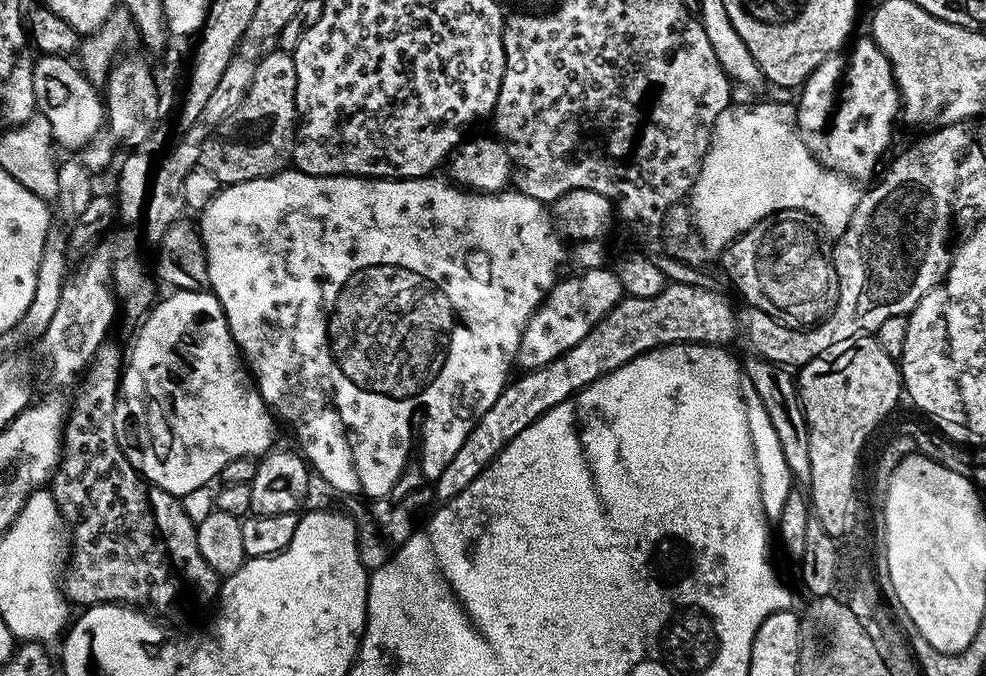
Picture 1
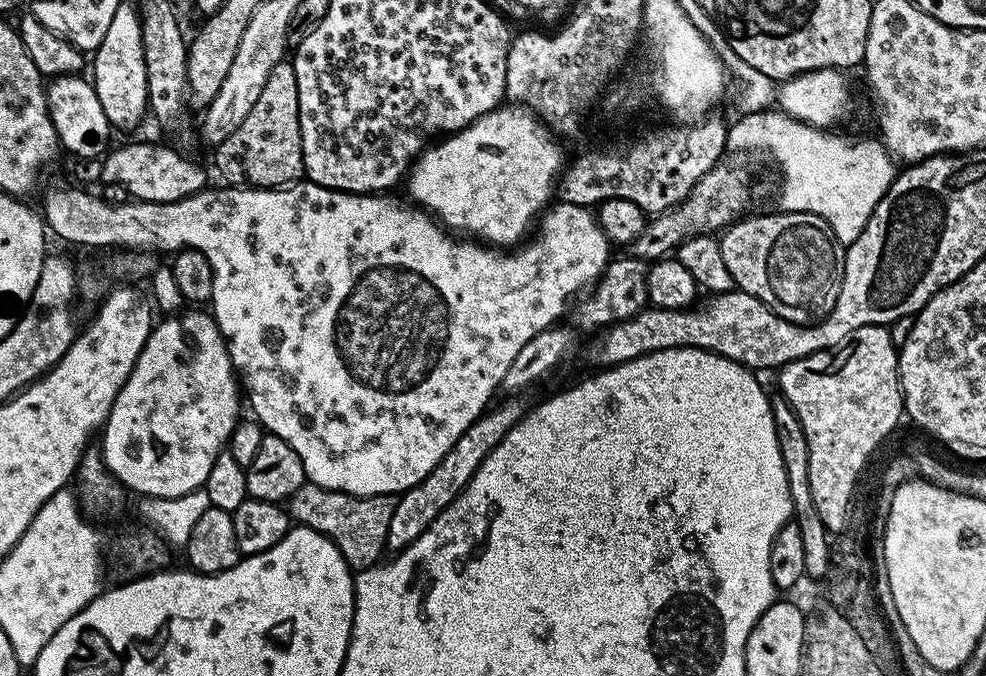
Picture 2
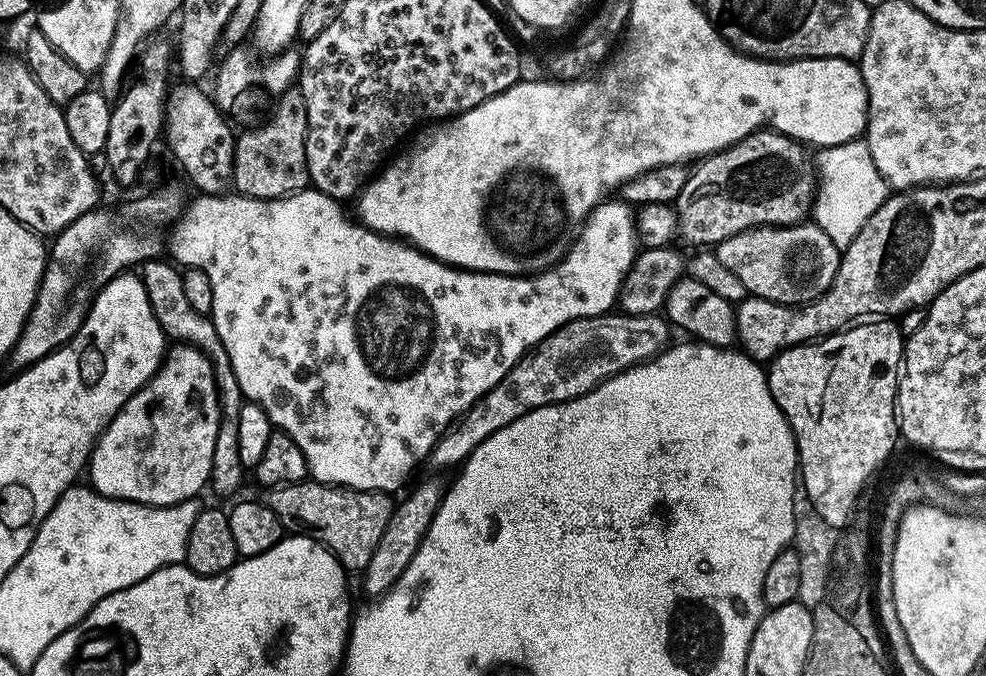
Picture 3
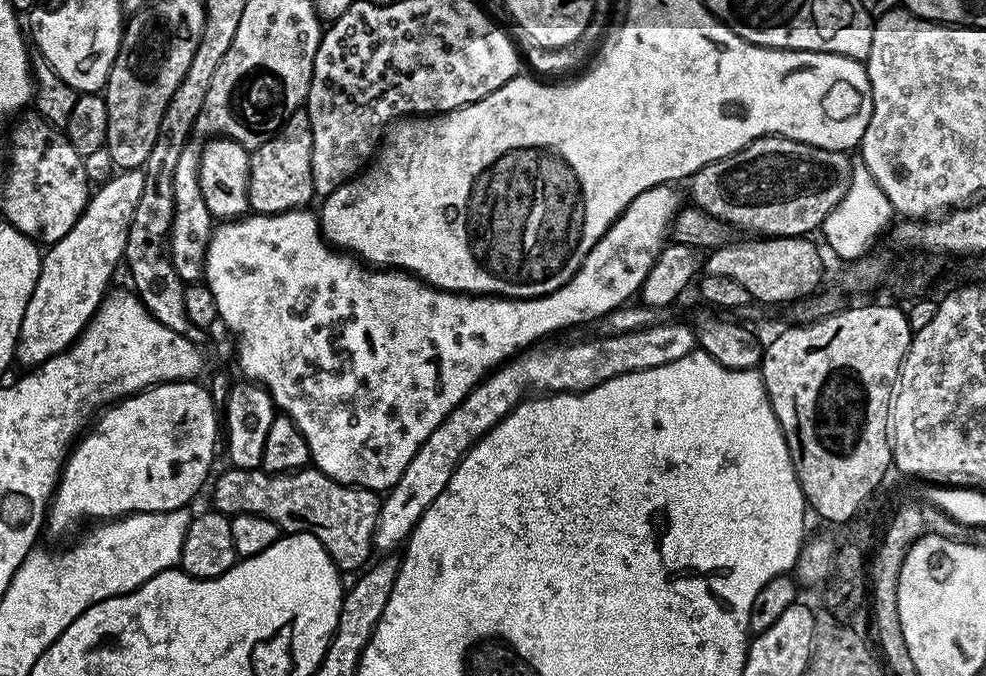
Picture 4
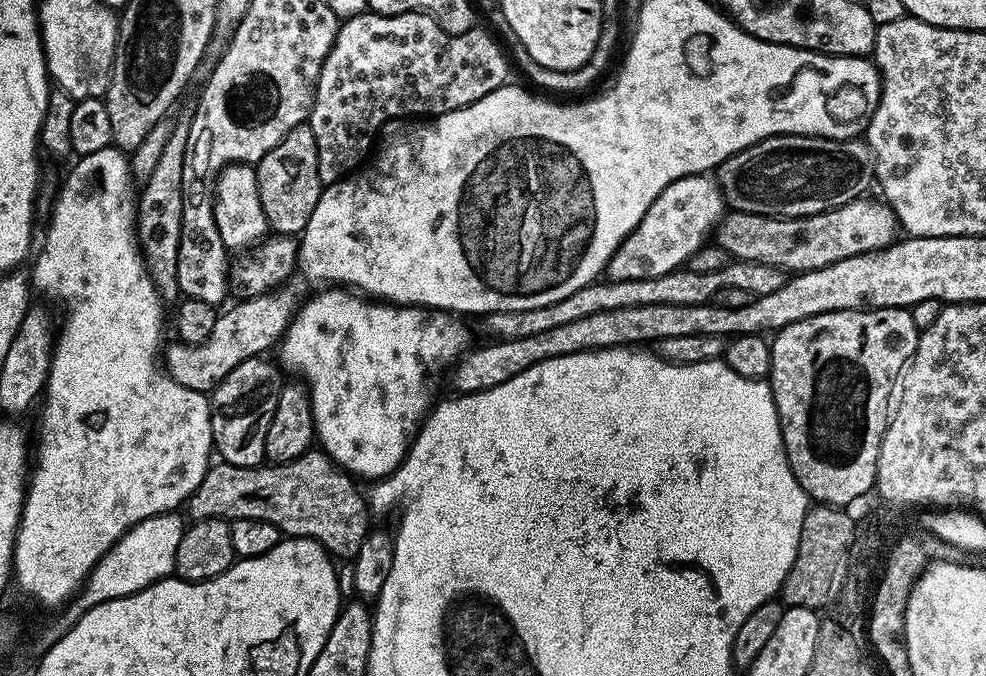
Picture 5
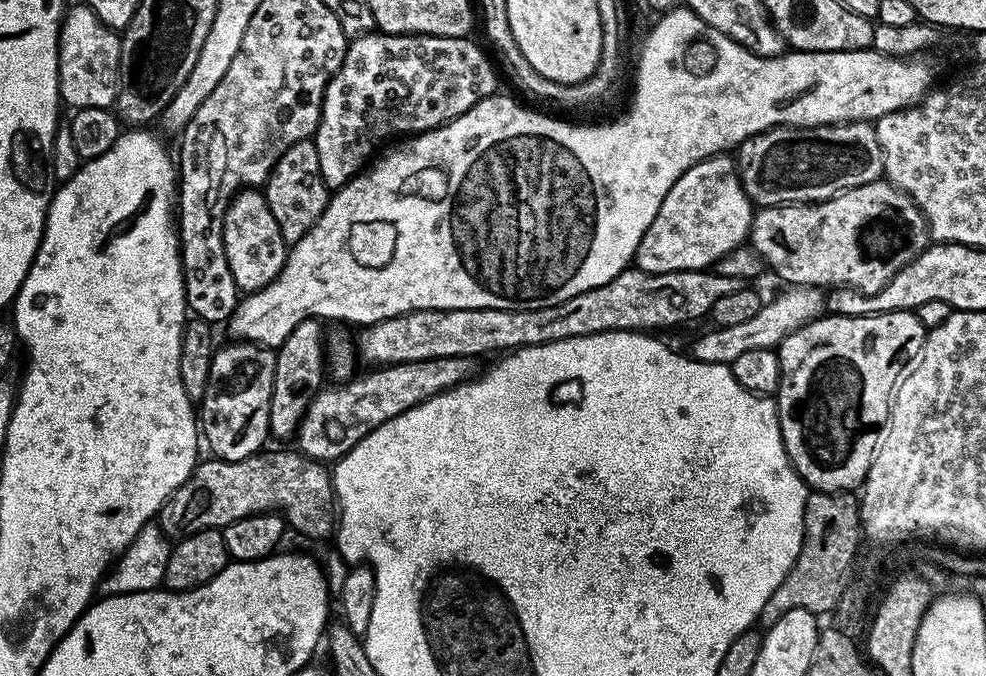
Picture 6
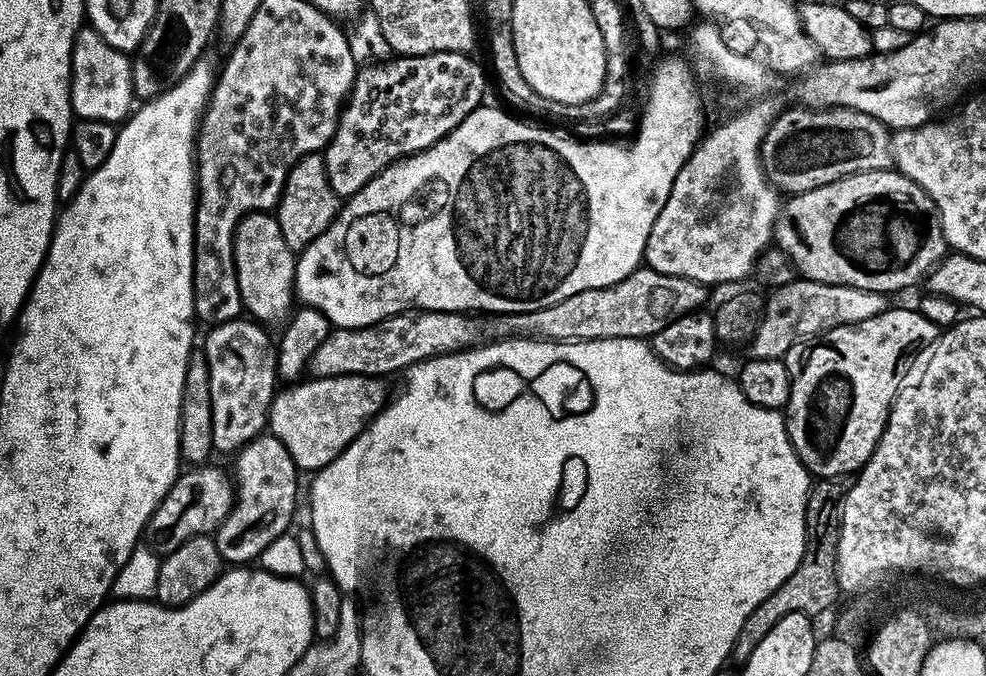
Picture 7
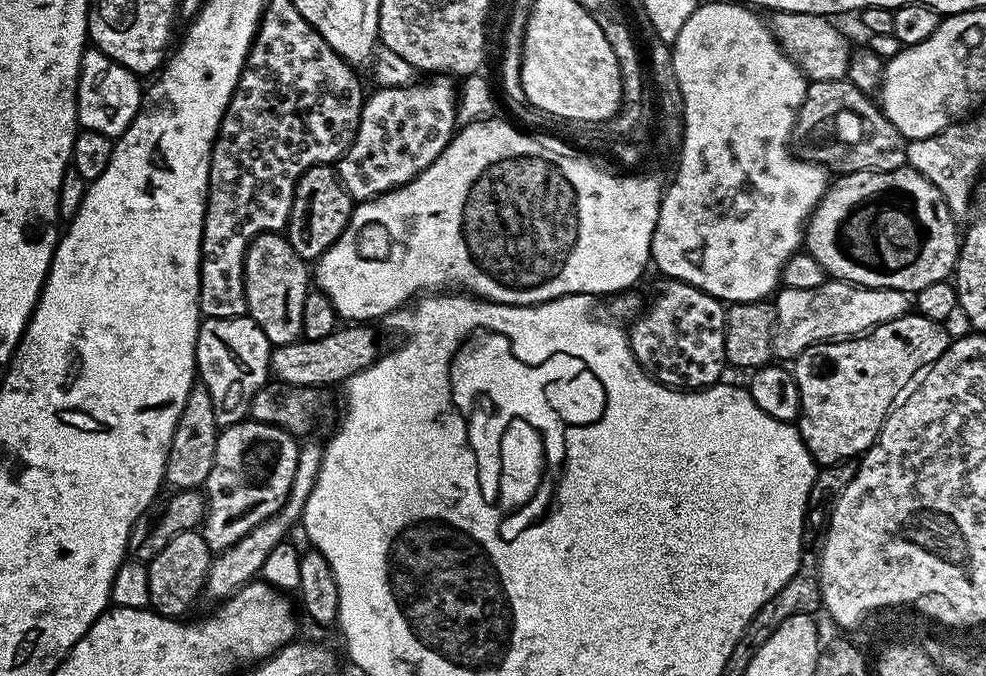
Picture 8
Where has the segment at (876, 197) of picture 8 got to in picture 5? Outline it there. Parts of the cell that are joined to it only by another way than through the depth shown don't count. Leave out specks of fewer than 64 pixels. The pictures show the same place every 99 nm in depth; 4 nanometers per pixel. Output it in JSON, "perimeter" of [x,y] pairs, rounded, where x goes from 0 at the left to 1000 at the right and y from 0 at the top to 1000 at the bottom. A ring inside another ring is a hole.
{"perimeter":[[[880,294],[864,296],[852,308],[843,308],[841,314],[831,314],[825,320],[762,320],[759,314],[738,311],[724,339],[724,358],[729,367],[736,370],[739,380],[773,388],[777,393],[793,396],[799,405],[830,399],[854,382],[862,382],[875,373],[889,373],[909,359],[911,327],[907,311],[896,294]]]}

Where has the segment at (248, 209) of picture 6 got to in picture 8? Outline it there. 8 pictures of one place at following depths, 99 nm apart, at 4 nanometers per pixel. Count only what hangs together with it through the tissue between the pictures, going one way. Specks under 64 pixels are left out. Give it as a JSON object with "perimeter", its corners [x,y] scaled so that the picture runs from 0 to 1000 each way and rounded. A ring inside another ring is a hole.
{"perimeter":[[[267,343],[254,358],[247,383],[247,433],[252,448],[252,466],[262,482],[266,482],[266,494],[277,509],[296,509],[308,497],[306,482],[306,453],[310,453],[310,435],[314,429],[313,392],[302,376],[298,376],[298,364],[294,364],[291,348],[282,343]]]}

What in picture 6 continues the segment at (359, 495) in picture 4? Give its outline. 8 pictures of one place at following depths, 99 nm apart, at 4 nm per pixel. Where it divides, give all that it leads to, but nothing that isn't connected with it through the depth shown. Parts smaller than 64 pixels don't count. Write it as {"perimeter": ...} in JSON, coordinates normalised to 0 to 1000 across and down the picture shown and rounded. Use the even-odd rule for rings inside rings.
{"perimeter":[[[303,666],[297,669],[272,669],[261,672],[248,680],[204,679],[198,695],[176,725],[176,731],[162,750],[160,780],[171,800],[185,799],[201,784],[221,781],[226,784],[237,772],[261,760],[283,760],[288,765],[291,780],[308,793],[333,793],[339,787],[339,729],[337,700],[324,680],[315,680]]]}

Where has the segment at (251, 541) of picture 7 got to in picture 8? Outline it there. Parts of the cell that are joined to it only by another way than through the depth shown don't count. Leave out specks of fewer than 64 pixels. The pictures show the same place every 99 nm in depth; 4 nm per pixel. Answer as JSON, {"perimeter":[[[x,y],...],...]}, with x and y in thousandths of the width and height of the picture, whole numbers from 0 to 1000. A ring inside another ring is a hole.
{"perimeter":[[[249,620],[226,635],[220,648],[216,694],[209,714],[209,756],[205,786],[216,818],[228,817],[277,763],[294,731],[304,657],[288,633]]]}

